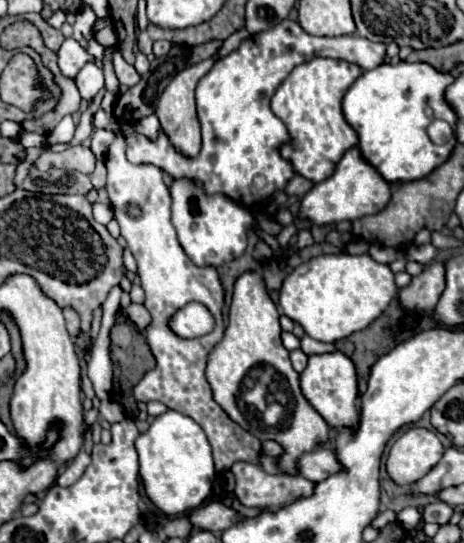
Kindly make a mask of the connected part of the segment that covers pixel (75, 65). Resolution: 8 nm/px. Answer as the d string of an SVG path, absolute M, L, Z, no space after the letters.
M66 38L58 50L58 68L66 78L74 78L88 60L92 56L74 38Z

